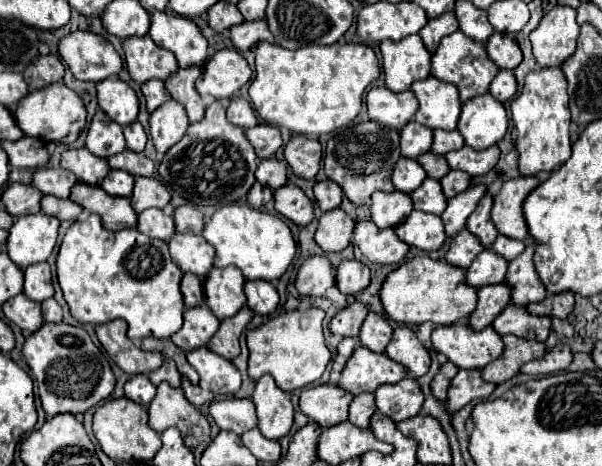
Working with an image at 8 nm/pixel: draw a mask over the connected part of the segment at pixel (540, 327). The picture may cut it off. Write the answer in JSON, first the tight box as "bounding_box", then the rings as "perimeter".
{"bounding_box":[492,304,552,342],"perimeter":[[[510,304],[506,306],[498,318],[492,322],[494,330],[500,336],[506,334],[514,334],[526,340],[540,340],[544,342],[550,334],[552,328],[552,320],[548,316],[534,316],[530,312],[526,312],[526,308],[518,308],[518,304]]]}

